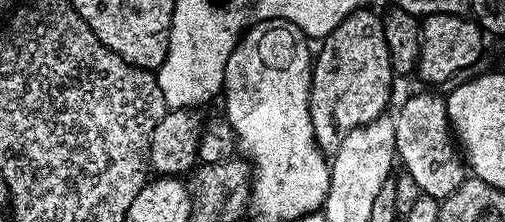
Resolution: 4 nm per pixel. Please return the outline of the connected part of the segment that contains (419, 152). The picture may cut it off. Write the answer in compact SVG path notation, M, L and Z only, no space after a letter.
M423 91L427 92L409 97L400 106L399 113L394 113L395 151L401 168L403 164L402 171L417 182L420 193L442 202L468 179L469 168L457 147L451 120L447 117L446 99L435 93L438 91Z

